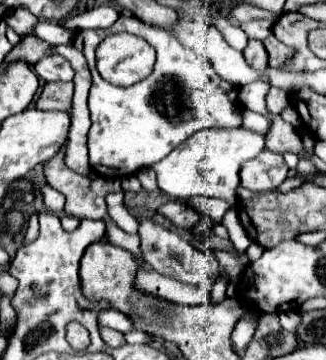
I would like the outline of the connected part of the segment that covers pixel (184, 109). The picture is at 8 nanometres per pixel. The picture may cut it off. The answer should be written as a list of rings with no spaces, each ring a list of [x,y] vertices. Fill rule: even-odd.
[[[119,17],[111,27],[107,29],[91,29],[91,31],[79,31],[75,35],[73,41],[83,43],[81,51],[89,63],[89,71],[93,75],[93,85],[89,91],[89,113],[91,113],[91,129],[89,129],[89,163],[91,169],[95,173],[99,173],[101,177],[109,179],[111,175],[115,177],[125,177],[125,175],[133,175],[137,173],[141,167],[153,167],[157,161],[161,161],[165,155],[169,155],[179,143],[183,143],[187,137],[191,137],[193,133],[201,131],[201,129],[209,129],[209,127],[239,127],[241,125],[241,107],[237,101],[237,89],[229,83],[225,83],[221,77],[211,75],[209,71],[211,65],[207,65],[201,57],[197,57],[193,53],[193,49],[181,45],[177,41],[175,35],[151,27],[135,17]],[[113,33],[135,33],[139,37],[143,37],[149,45],[153,45],[153,49],[157,51],[157,63],[153,73],[143,79],[141,83],[135,83],[131,87],[117,87],[107,83],[95,69],[95,49],[97,45]]]

